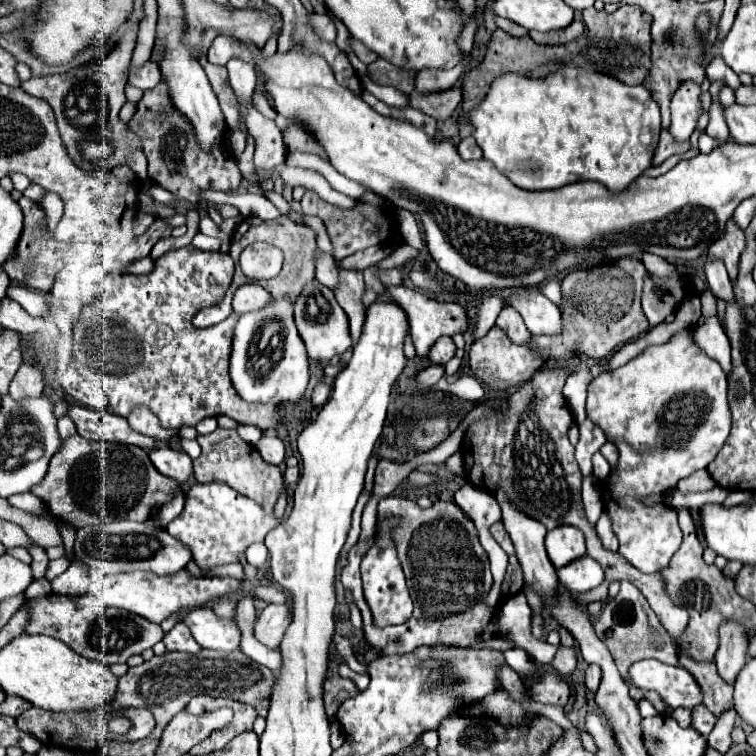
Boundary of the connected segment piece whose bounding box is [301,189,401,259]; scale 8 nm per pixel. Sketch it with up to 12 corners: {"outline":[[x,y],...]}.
{"outline":[[305,191],[301,209],[323,219],[335,259],[401,245],[391,203],[365,193],[355,207]]}

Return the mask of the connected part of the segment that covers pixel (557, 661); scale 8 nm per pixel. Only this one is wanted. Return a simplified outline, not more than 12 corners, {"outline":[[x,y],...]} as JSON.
{"outline":[[559,645],[551,667],[563,677],[577,667],[573,647]]}

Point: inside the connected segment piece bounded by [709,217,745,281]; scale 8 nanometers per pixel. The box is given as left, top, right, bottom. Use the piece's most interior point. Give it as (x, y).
(728, 247)

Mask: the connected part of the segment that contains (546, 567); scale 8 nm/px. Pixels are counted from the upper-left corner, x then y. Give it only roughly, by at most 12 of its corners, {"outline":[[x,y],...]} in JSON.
{"outline":[[495,489],[525,585],[539,595],[559,587],[543,539],[547,529]]}

